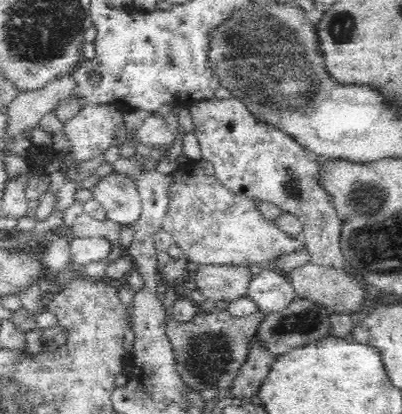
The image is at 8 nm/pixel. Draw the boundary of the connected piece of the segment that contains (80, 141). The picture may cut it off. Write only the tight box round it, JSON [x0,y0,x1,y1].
[37,103,125,161]

